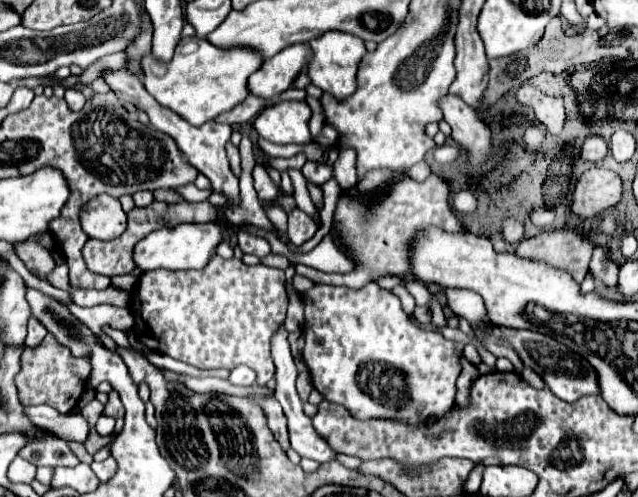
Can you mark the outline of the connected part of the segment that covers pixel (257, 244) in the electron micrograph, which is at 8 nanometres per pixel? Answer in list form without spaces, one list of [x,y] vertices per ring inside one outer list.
[[[240,231],[238,233],[238,245],[244,253],[252,253],[256,257],[266,257],[270,253],[270,243],[262,237],[254,237],[246,231]]]

